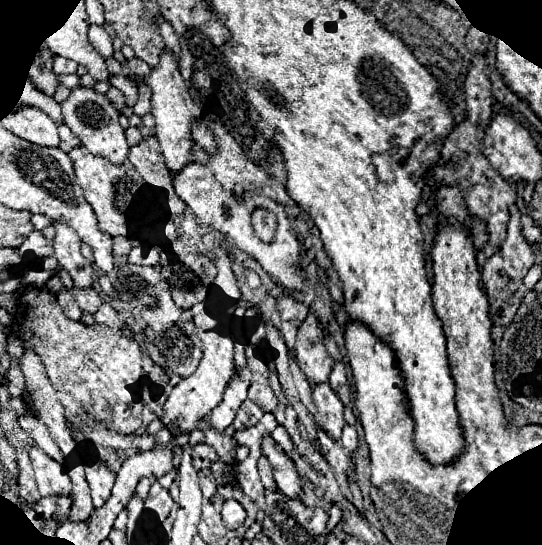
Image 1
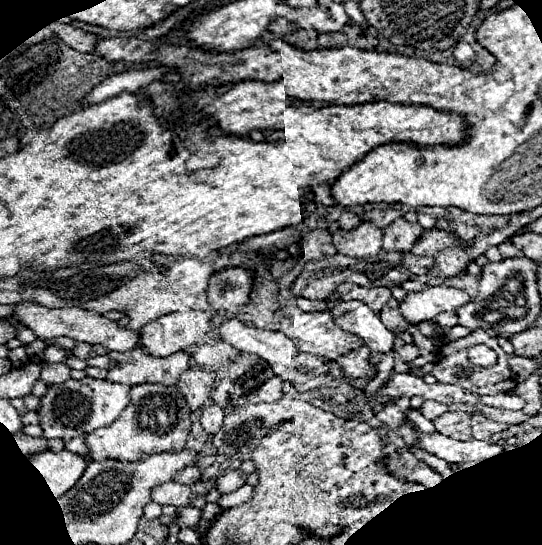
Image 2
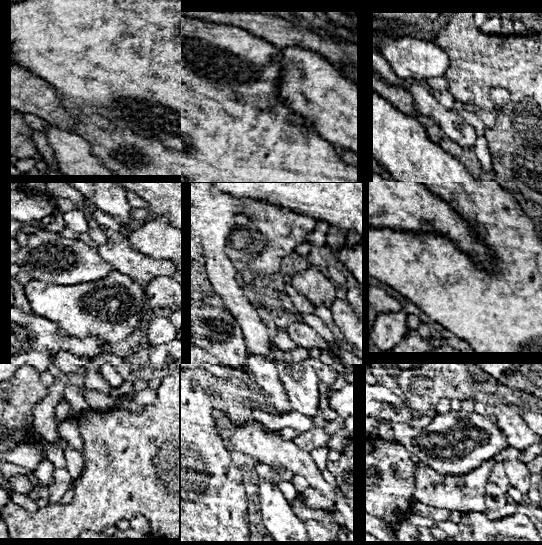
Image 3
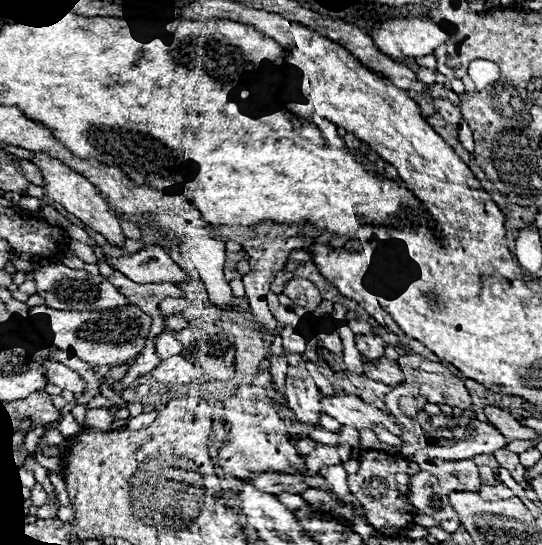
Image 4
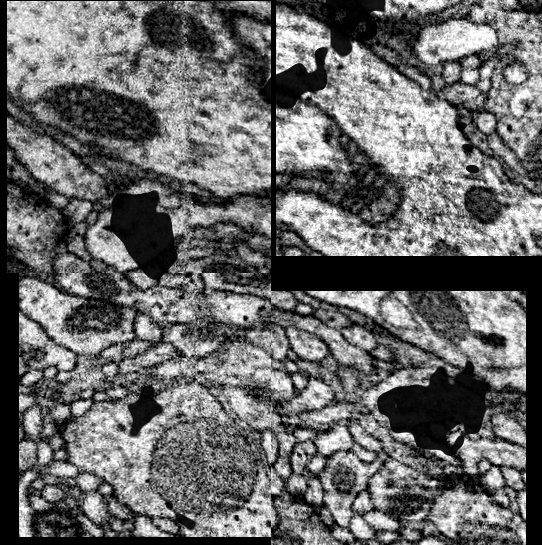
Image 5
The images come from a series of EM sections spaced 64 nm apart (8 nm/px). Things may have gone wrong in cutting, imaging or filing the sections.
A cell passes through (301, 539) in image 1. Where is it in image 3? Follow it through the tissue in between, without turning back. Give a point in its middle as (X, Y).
(455, 442)

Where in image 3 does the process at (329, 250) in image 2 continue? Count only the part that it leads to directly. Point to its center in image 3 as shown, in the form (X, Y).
(315, 287)

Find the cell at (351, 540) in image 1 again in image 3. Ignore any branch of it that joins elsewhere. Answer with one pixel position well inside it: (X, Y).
(514, 428)

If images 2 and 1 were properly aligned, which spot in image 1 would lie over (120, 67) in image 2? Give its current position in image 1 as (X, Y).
(458, 74)

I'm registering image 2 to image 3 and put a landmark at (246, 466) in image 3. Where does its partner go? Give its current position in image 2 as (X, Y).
(363, 418)

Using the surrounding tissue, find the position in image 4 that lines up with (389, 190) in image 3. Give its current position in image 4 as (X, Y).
(381, 191)

